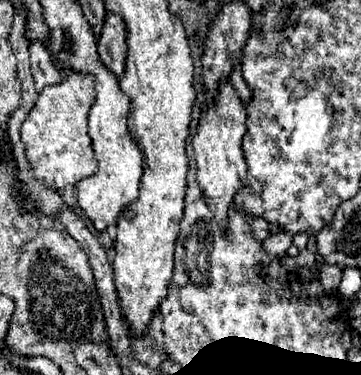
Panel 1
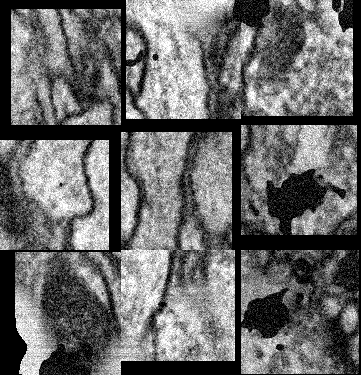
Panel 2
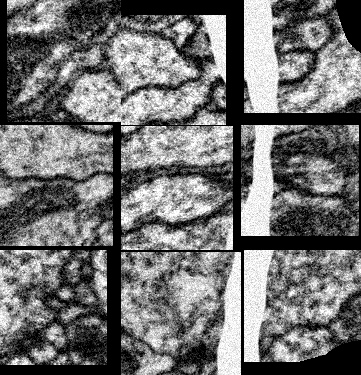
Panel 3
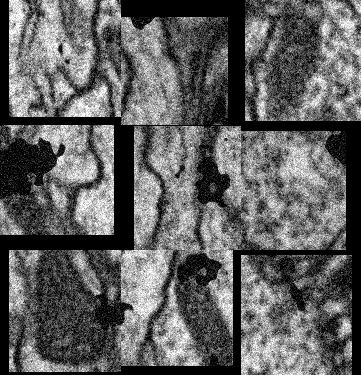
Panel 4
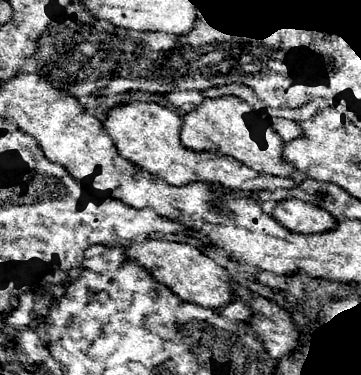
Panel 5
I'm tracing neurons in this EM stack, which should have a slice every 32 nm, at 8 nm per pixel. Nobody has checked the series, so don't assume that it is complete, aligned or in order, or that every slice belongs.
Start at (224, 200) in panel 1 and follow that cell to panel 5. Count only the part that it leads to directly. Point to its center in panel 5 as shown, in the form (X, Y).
(194, 278)

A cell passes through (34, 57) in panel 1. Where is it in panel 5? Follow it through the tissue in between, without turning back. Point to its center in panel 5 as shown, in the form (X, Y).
(287, 130)

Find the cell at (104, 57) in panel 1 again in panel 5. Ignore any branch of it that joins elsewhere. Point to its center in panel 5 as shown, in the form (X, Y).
(300, 217)

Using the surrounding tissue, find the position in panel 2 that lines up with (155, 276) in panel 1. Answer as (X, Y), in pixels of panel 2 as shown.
(150, 287)

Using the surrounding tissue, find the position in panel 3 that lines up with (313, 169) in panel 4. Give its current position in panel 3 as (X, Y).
(194, 303)

